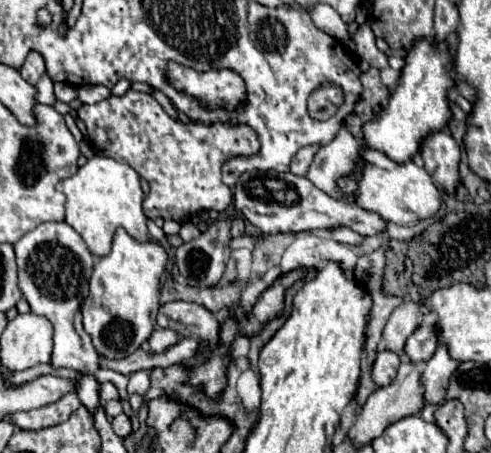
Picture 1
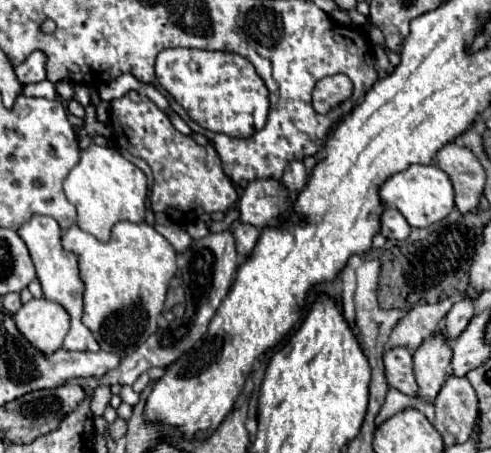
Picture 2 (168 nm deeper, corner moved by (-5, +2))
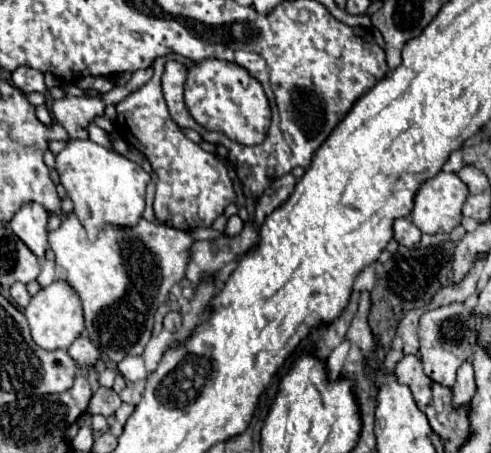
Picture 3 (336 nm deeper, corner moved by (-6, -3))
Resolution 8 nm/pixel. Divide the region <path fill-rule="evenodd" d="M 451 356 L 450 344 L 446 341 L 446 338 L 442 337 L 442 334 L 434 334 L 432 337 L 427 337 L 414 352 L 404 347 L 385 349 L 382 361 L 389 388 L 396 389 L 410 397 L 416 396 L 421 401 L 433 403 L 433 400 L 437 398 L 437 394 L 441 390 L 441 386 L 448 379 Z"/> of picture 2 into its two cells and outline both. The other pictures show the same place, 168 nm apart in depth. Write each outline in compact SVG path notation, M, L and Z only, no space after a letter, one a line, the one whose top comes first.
M442 334L427 337L413 352L413 374L417 383L417 399L433 403L448 379L452 351Z
M404 347L385 349L382 361L389 388L410 397L416 396L418 387L413 374L413 352Z

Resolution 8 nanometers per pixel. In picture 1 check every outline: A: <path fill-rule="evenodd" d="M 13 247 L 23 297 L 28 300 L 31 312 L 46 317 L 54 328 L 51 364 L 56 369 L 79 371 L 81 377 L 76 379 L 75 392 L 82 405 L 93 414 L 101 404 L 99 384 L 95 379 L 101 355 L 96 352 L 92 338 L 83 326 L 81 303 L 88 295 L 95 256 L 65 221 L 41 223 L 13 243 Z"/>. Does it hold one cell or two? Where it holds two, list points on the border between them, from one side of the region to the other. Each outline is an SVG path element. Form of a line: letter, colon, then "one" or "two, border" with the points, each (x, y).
A: one

